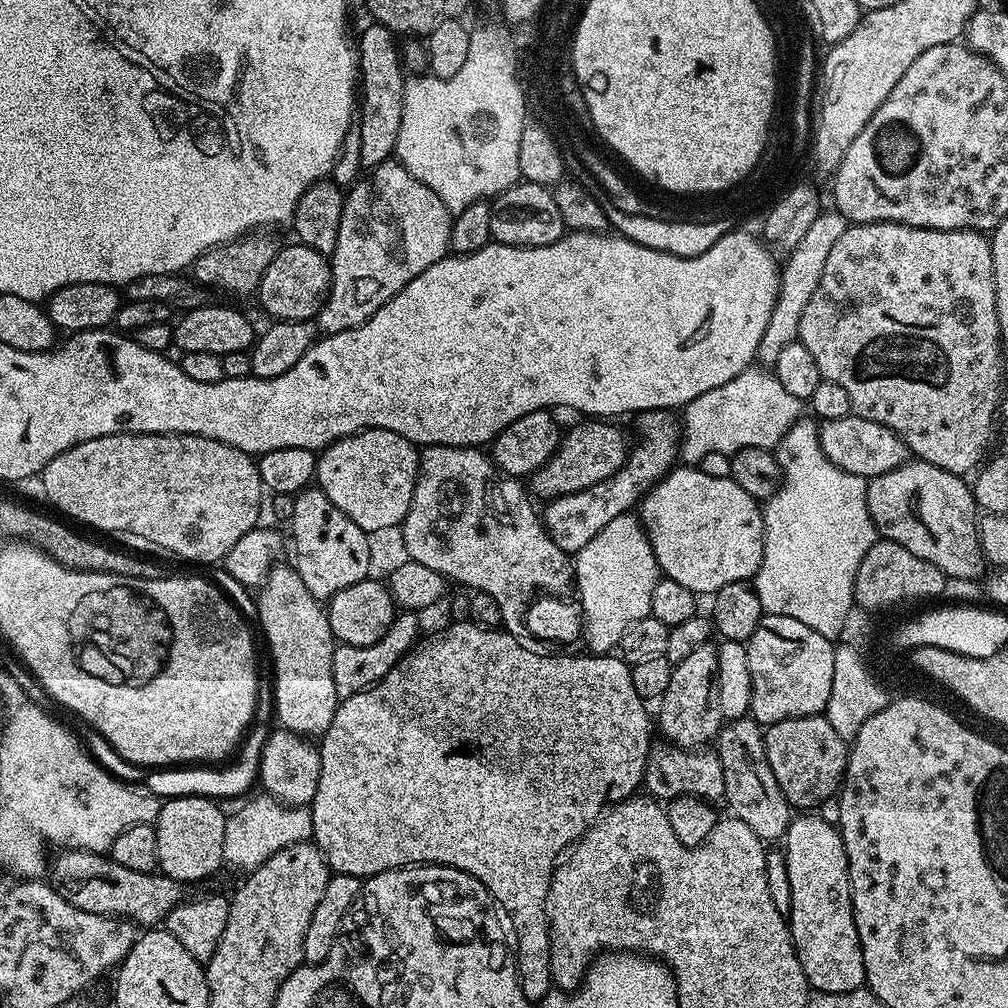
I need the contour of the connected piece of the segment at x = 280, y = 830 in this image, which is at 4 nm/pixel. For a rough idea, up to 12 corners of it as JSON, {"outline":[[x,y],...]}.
{"outline":[[267,794],[224,822],[224,864],[244,874],[312,840],[312,814]]}

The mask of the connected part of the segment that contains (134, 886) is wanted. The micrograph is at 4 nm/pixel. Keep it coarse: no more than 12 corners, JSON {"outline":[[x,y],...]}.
{"outline":[[61,851],[52,889],[78,910],[160,926],[185,899],[163,874]]}

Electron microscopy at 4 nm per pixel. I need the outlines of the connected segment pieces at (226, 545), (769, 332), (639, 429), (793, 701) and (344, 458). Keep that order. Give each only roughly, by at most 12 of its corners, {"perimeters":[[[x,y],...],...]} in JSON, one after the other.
{"perimeters":[[[119,432],[44,467],[69,521],[223,561],[260,520],[256,460]],[[824,210],[780,268],[756,360],[797,343],[802,310],[850,222]],[[639,413],[613,476],[543,505],[544,529],[580,552],[677,467],[681,425]],[[765,614],[746,641],[750,716],[767,726],[827,709],[837,650]],[[365,428],[316,457],[315,483],[366,533],[399,529],[420,452]]]}

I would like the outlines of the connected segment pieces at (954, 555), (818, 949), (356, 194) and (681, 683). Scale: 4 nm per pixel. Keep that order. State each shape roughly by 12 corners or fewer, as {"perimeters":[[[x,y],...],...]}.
{"perimeters":[[[912,458],[868,480],[883,539],[979,581],[978,505],[964,476]],[[820,814],[782,839],[790,931],[816,992],[865,987],[846,846]],[[399,162],[347,189],[324,334],[450,252],[454,216]],[[717,647],[673,667],[657,729],[685,750],[724,724]]]}

